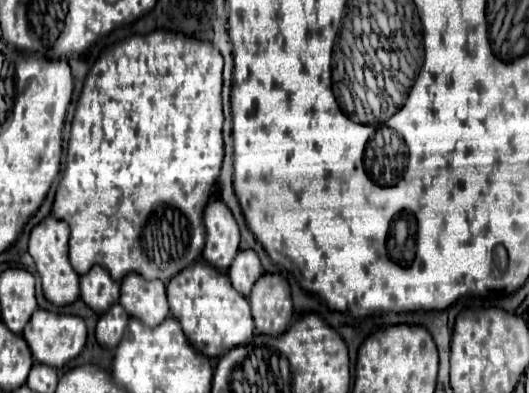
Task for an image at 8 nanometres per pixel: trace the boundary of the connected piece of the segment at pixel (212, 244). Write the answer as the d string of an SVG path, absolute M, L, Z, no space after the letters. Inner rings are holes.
M211 200L205 206L205 248L203 258L219 268L227 270L239 250L239 226L231 210L221 200Z

